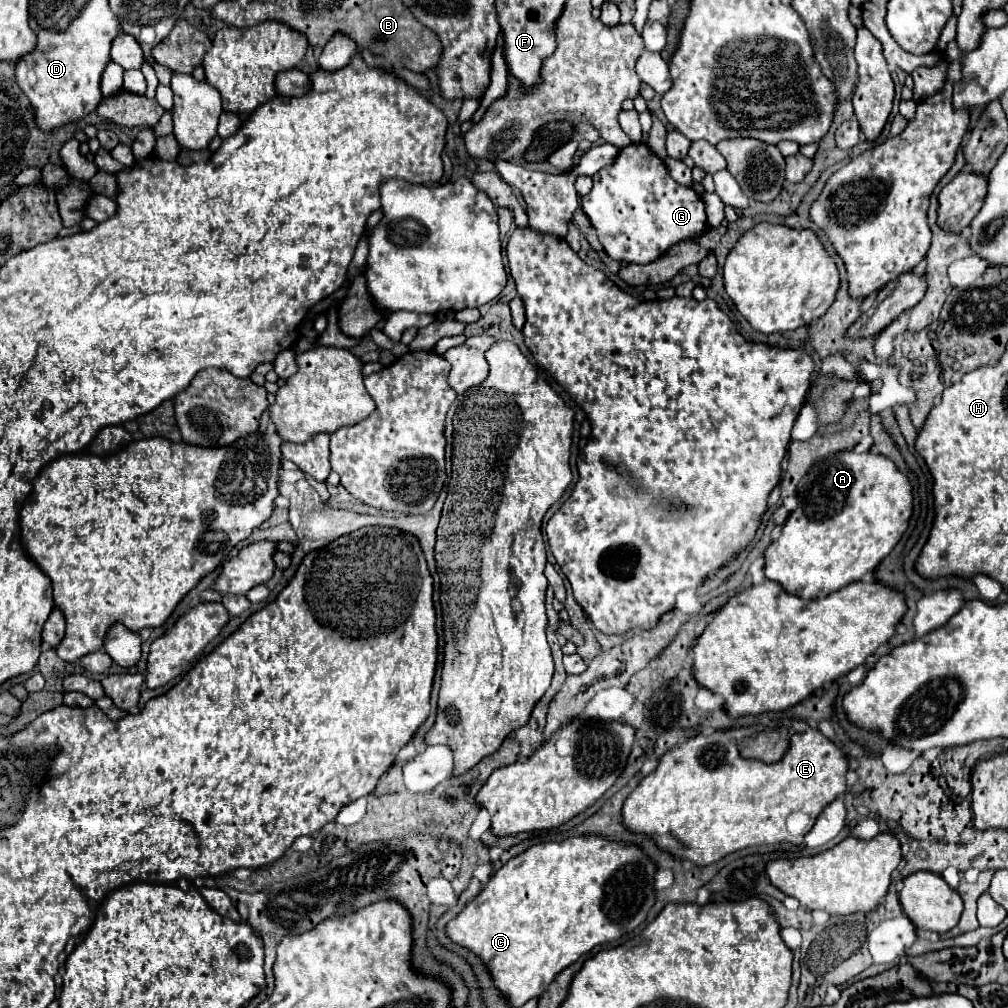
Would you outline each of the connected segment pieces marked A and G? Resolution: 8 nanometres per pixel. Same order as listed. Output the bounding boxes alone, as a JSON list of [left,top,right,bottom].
[[764,451,912,599],[582,143,708,265]]

